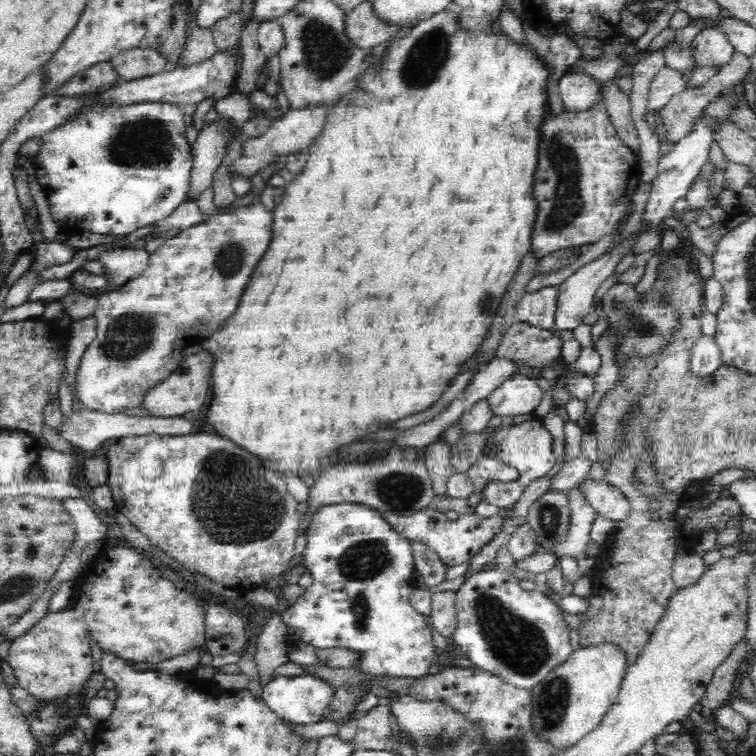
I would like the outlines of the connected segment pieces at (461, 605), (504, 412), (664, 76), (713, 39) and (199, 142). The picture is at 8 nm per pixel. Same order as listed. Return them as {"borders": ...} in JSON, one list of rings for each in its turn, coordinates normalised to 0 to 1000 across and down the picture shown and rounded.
{"borders":[[[[642,751],[631,758],[624,758],[612,767],[608,778],[603,782],[599,800],[602,827],[593,848],[603,852],[608,866],[622,872],[630,884],[651,889],[680,909],[704,913],[738,878],[749,874],[757,862],[757,854],[754,854],[755,829],[746,820],[743,807],[718,784],[716,776],[696,780],[688,775],[680,762],[669,755]]],[[[685,492],[677,493],[644,529],[651,550],[675,556],[680,550],[705,546],[717,529],[718,519],[709,504]]],[[[878,87],[858,111],[858,128],[852,151],[873,147],[886,135],[886,131],[898,122],[909,118],[907,103],[910,93],[889,93]]],[[[948,37],[929,40],[913,60],[918,62],[923,87],[950,87],[955,90],[968,74],[972,63],[956,42]]],[[[288,152],[262,176],[257,190],[251,193],[255,220],[249,266],[259,266],[270,251],[280,247],[283,229],[299,210],[302,190],[315,175],[317,168],[307,156]]]]}

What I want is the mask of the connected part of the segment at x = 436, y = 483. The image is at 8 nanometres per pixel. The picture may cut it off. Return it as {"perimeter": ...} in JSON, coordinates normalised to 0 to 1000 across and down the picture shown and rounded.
{"perimeter":[[[590,582],[575,583],[561,593],[561,606],[571,634],[573,649],[579,655],[590,655],[590,636],[599,626],[595,587]]]}

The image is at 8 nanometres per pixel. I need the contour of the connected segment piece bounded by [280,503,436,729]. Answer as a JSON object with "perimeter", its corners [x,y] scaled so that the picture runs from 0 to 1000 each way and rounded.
{"perimeter":[[[479,667],[423,669],[405,702],[405,728],[398,745],[413,761],[414,770],[384,804],[370,812],[384,833],[382,848],[386,852],[411,852],[417,858],[456,858],[468,864],[474,870],[467,884],[492,901],[489,905],[442,910],[426,954],[442,955],[450,964],[468,950],[474,931],[489,913],[499,910],[499,901],[526,897],[550,899],[563,894],[577,869],[573,841],[566,817],[548,807],[541,798],[542,786],[552,775],[549,741],[541,714],[505,688],[500,676]]]}

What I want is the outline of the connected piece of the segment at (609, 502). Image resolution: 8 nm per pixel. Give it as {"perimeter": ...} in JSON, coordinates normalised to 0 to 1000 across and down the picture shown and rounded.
{"perimeter":[[[772,631],[759,644],[770,652],[772,661],[791,681],[816,689],[829,679],[828,657],[820,648],[807,643],[807,639],[802,639],[799,635]]]}

